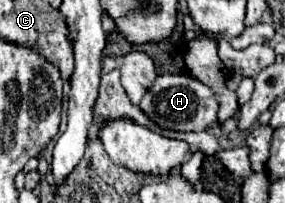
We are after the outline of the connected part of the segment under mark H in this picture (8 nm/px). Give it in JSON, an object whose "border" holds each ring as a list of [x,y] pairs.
{"border":[[[159,75],[153,83],[153,87],[145,93],[145,97],[139,103],[139,109],[161,129],[173,129],[173,131],[205,131],[211,127],[219,127],[217,109],[219,103],[213,95],[213,91],[201,83],[195,77],[189,75]]]}

